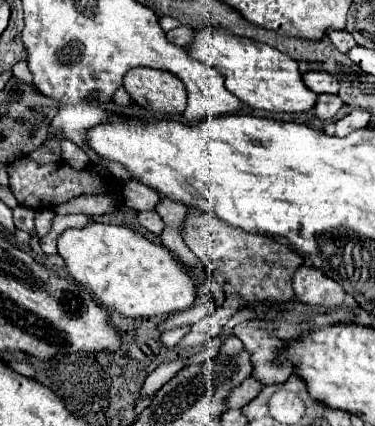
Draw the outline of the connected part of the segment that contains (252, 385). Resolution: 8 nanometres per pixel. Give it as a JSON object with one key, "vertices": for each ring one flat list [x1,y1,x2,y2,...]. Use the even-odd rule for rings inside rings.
{"vertices":[[254,378,244,380,240,386,236,386,236,388,230,392,230,398,228,398,228,402,226,402,226,408,244,408,250,400,254,400,254,398,260,394,262,388,264,388,264,386,262,386,258,380,254,380]]}

